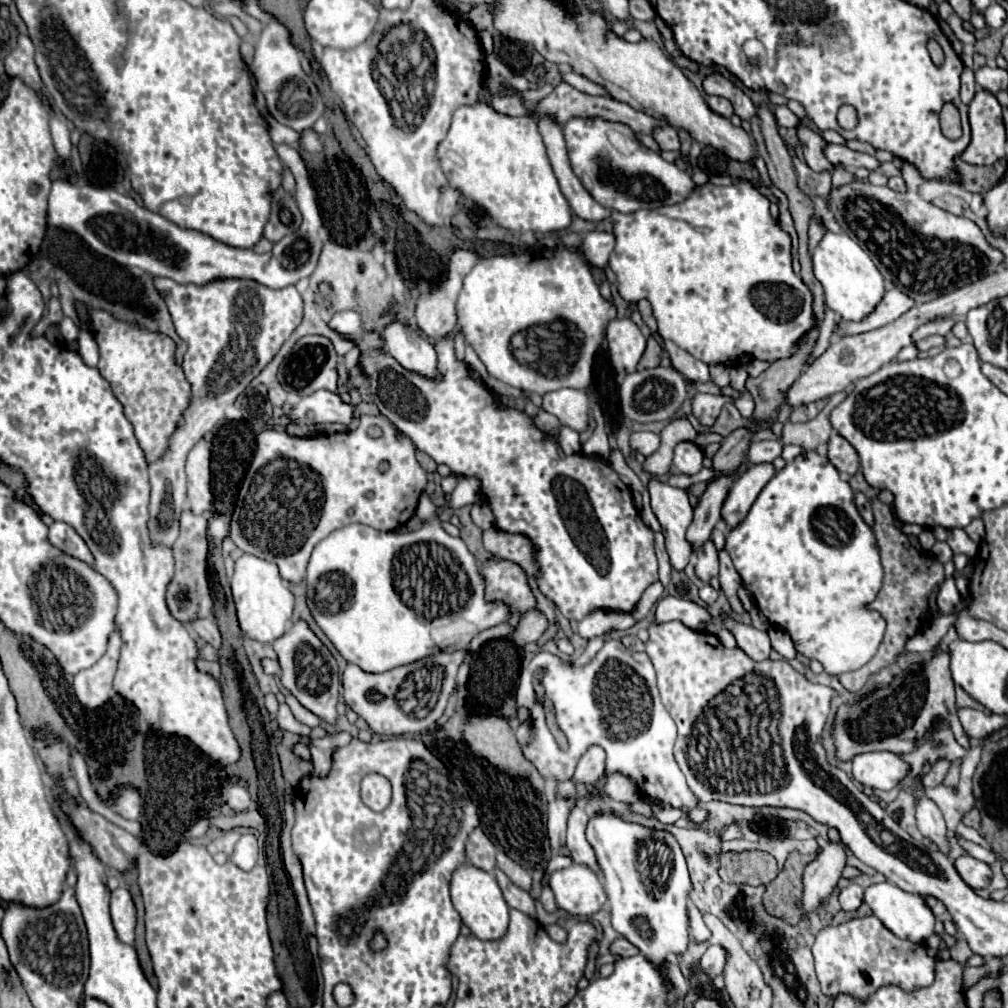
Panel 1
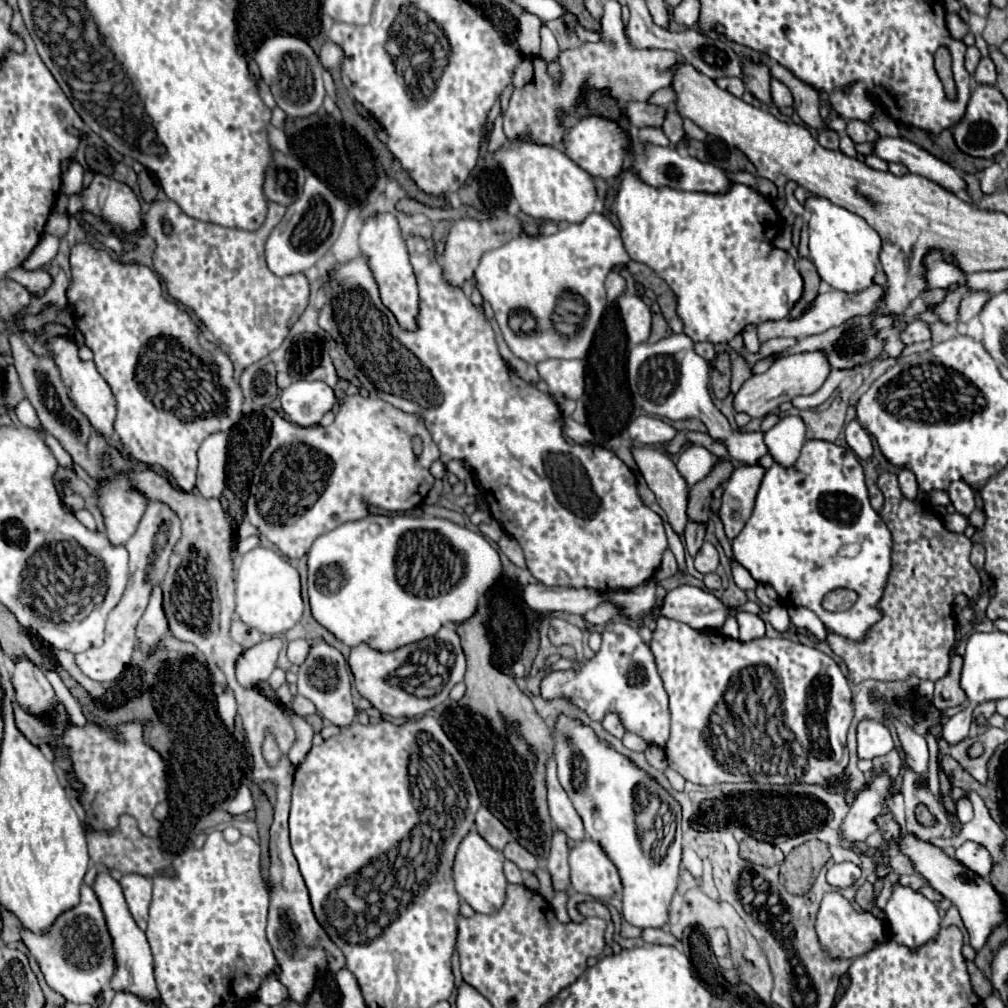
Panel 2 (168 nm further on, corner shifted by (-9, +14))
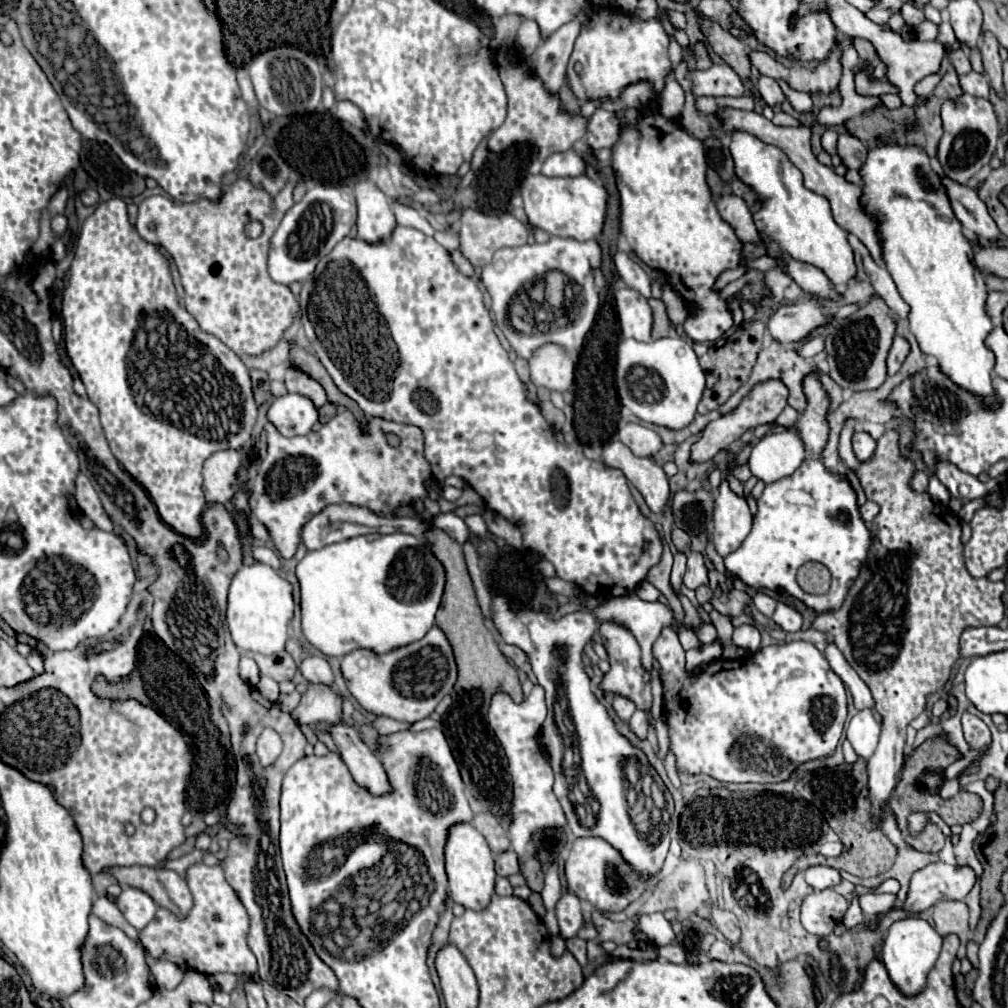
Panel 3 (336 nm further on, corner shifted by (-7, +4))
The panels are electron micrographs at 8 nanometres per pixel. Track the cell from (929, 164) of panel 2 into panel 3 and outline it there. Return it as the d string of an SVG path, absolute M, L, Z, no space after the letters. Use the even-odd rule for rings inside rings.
M945 176L941 178L941 182L945 182L945 192L949 194L953 212L957 214L957 220L963 224L963 228L967 228L973 234L979 234L979 238L985 242L1001 238L1001 232L989 216L987 206L973 188L961 186L959 182L953 182Z

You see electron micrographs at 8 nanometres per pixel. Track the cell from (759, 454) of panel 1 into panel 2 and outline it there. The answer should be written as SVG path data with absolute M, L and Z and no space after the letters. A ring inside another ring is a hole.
M683 332L669 334L655 344L637 344L629 352L629 390L635 404L639 404L651 416L669 418L673 422L699 418L707 426L711 438L725 442L729 456L735 460L741 460L751 466L767 454L761 432L741 434L731 430L725 416L715 408L709 396L709 362L693 350L693 340Z

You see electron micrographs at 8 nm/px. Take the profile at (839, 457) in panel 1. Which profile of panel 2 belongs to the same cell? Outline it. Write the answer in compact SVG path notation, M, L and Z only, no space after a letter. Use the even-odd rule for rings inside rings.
M853 420L853 422L847 424L845 436L847 436L847 444L851 446L851 450L853 450L859 458L867 460L867 458L873 454L871 436L869 436L869 432L867 432L857 420Z

